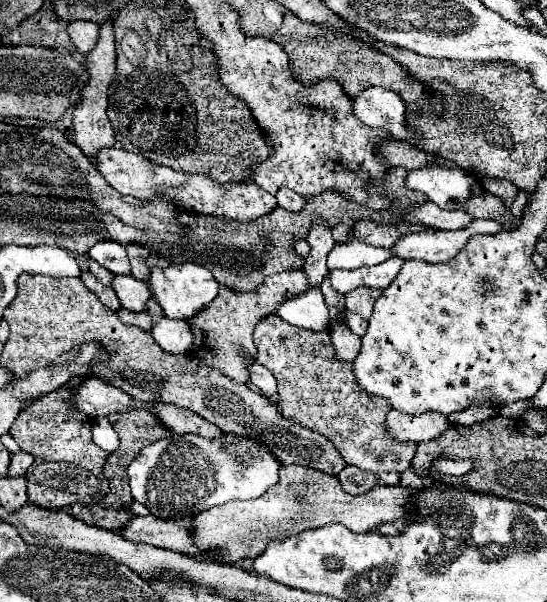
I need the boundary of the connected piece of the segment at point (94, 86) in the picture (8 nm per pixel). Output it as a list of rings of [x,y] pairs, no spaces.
[[[113,19],[105,21],[99,29],[99,41],[95,45],[93,51],[87,53],[87,59],[85,59],[85,67],[87,67],[87,73],[89,73],[89,83],[81,89],[81,101],[77,103],[75,107],[75,113],[73,113],[73,125],[75,125],[75,145],[87,153],[87,157],[95,155],[97,149],[101,147],[113,147],[115,145],[115,135],[113,135],[113,129],[111,129],[111,123],[105,115],[105,109],[107,109],[107,89],[109,89],[109,83],[115,75],[115,37],[113,37]]]

